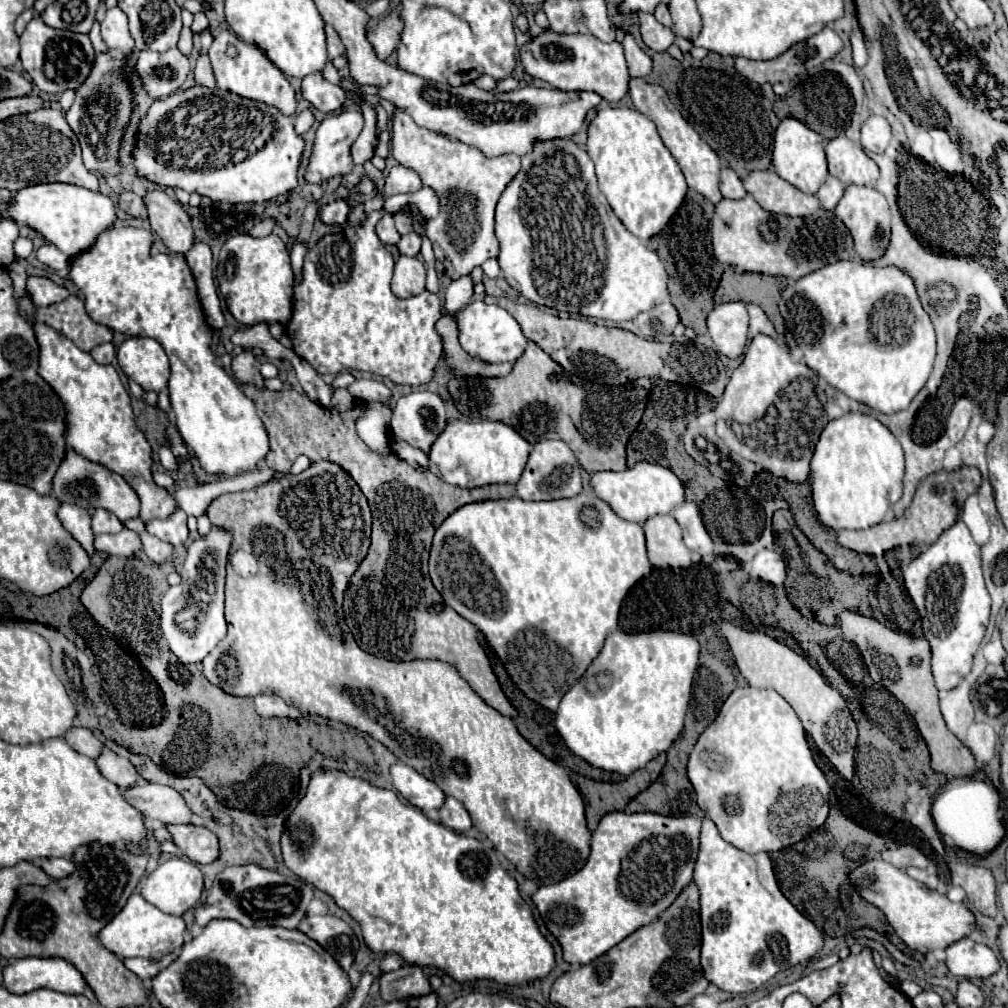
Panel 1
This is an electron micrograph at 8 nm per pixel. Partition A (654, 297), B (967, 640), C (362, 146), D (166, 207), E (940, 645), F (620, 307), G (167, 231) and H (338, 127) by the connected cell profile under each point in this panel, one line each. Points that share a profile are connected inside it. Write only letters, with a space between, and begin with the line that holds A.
A F
B E
C
D G
H

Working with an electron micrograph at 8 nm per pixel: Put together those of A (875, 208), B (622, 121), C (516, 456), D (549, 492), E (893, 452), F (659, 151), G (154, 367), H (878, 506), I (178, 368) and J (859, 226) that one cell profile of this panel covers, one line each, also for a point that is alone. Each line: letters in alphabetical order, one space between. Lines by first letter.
A J
B F
C
D
E H
G
I

